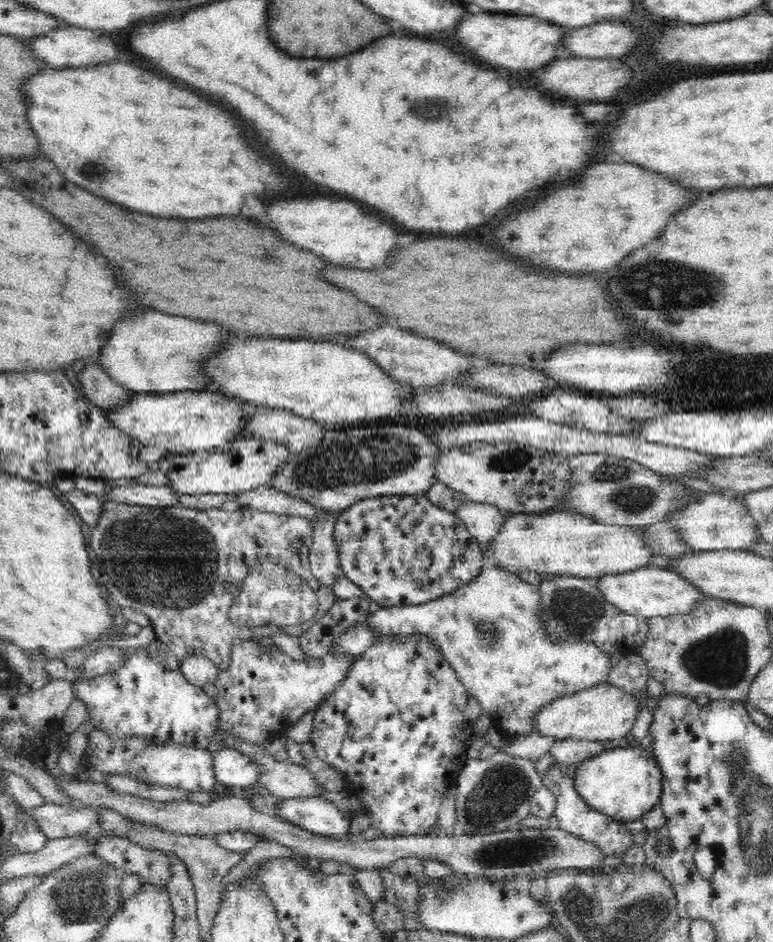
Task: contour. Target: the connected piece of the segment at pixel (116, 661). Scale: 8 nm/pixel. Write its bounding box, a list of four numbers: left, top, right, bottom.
[82,646,130,678]

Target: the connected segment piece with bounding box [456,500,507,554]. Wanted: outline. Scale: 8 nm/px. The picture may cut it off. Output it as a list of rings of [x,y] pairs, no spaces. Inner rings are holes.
[[[470,500],[458,508],[456,514],[466,523],[470,535],[478,539],[484,554],[488,554],[496,540],[494,536],[502,532],[507,516],[494,505]]]

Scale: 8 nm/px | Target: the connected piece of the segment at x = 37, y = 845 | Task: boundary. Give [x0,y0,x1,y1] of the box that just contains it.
[8,799,49,853]

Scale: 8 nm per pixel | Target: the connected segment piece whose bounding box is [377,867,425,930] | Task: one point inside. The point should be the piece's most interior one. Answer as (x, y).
(401, 892)

